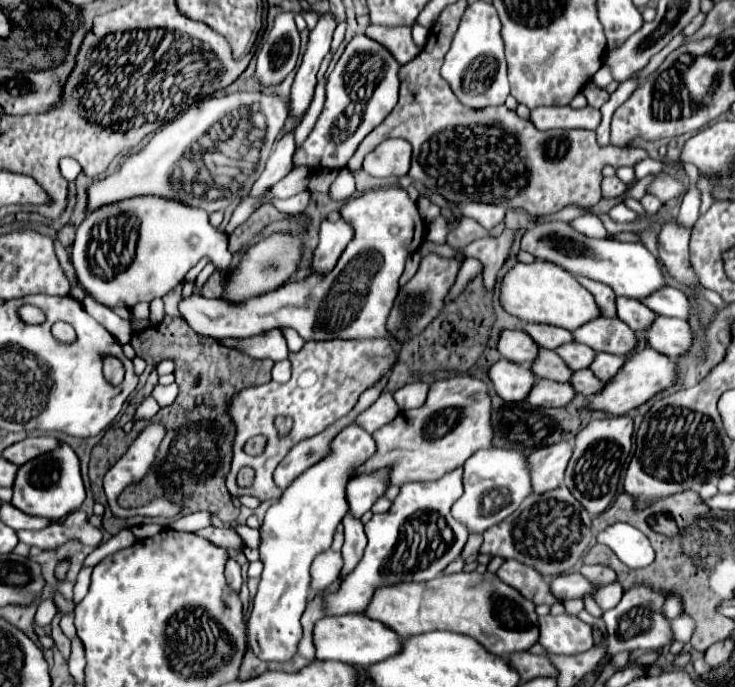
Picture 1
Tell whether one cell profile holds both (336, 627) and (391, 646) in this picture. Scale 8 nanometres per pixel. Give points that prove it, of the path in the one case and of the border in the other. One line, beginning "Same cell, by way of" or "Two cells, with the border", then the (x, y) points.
Same cell, by way of (342, 632)

